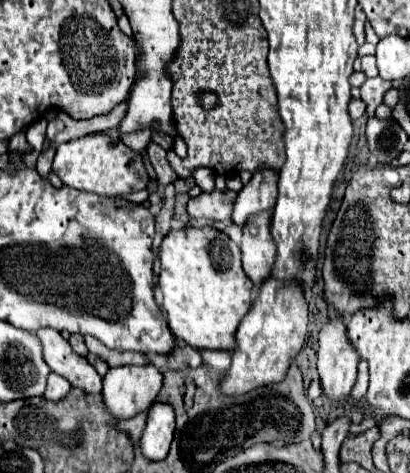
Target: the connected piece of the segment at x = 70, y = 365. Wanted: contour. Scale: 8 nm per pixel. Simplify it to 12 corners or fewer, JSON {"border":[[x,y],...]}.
{"border":[[43,327],[49,369],[85,393],[101,393],[101,377],[59,331]]}

